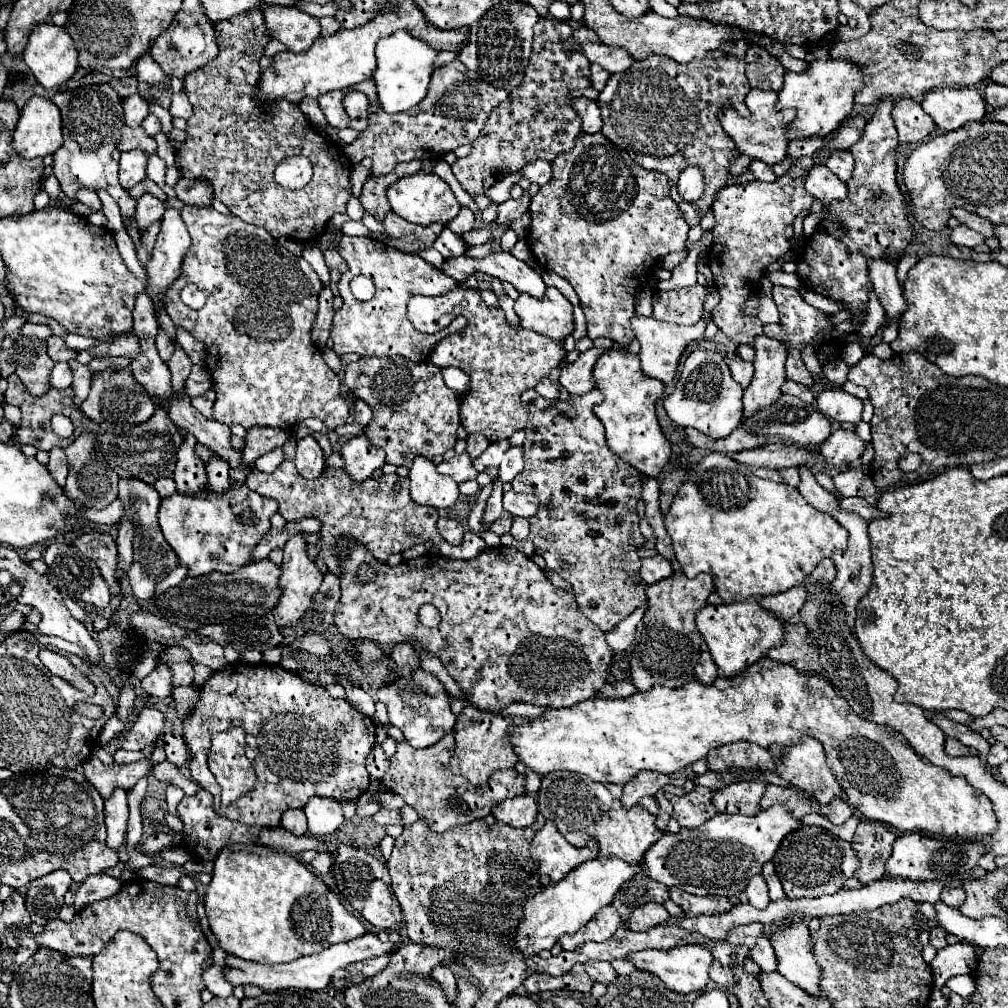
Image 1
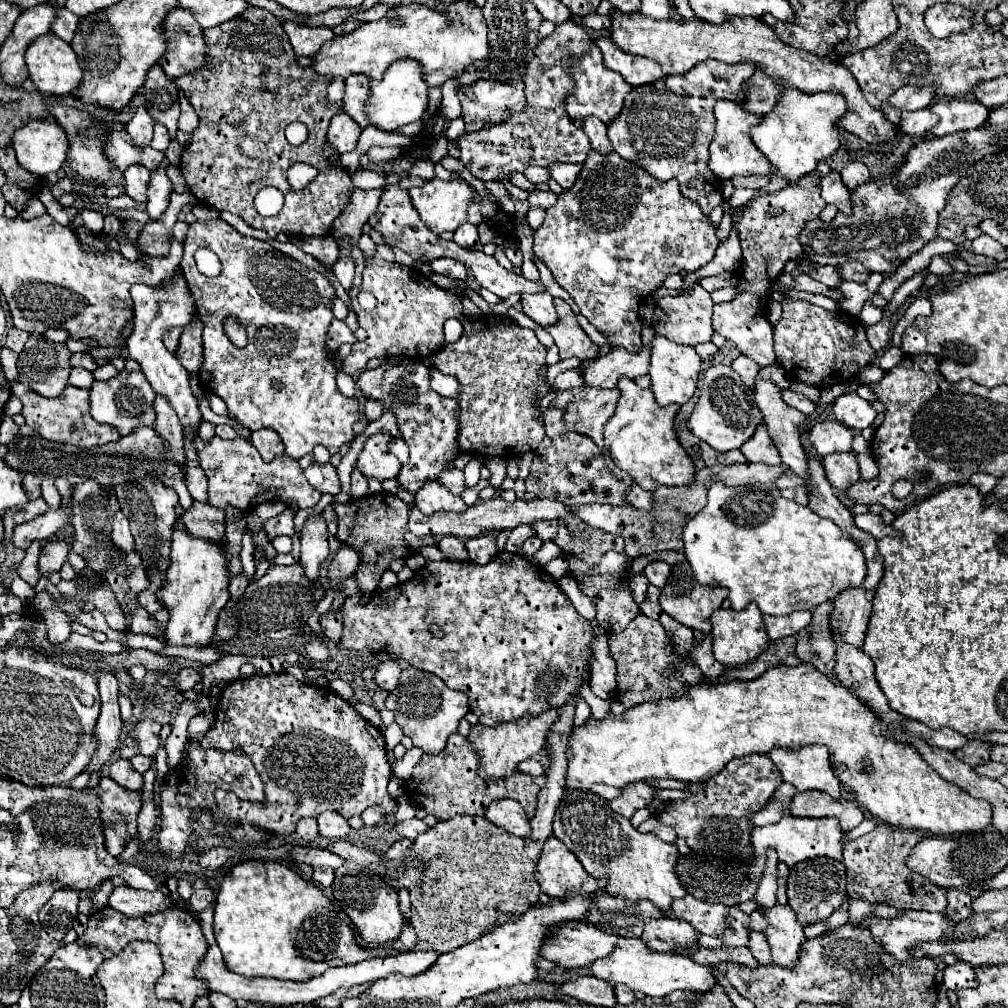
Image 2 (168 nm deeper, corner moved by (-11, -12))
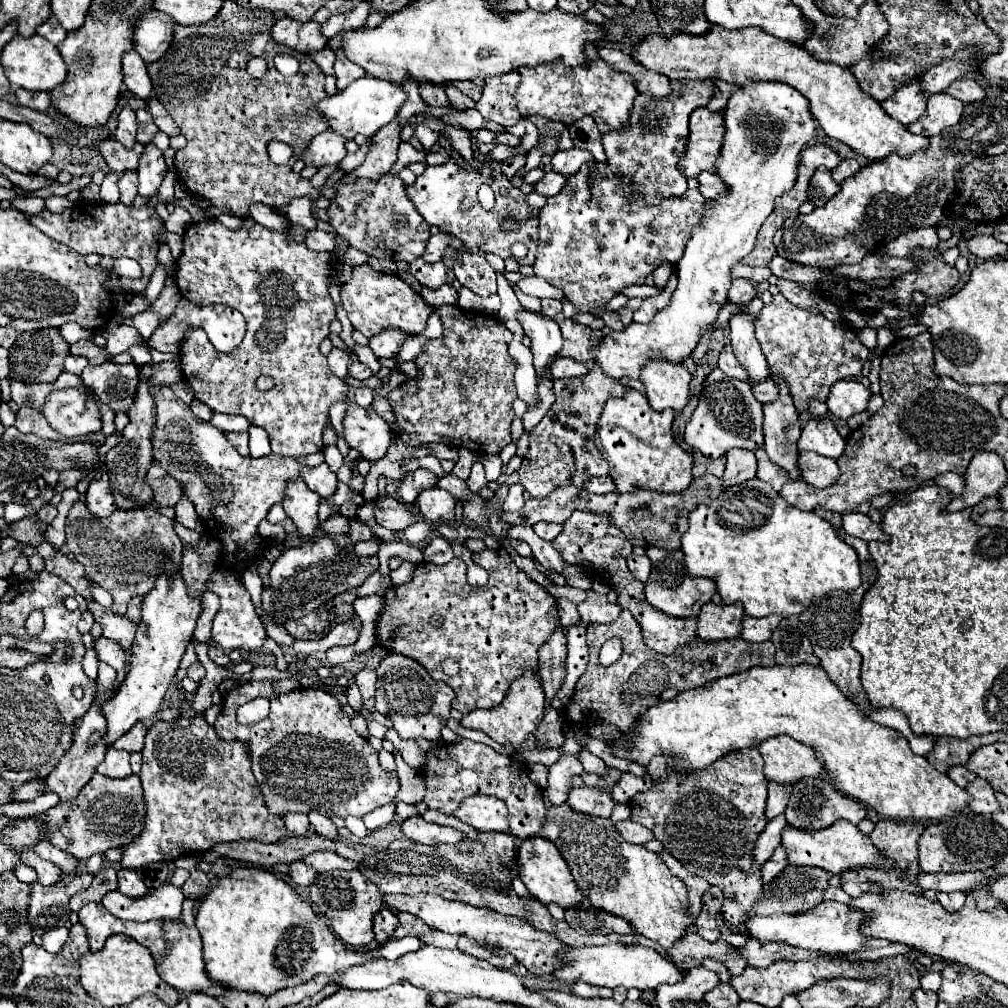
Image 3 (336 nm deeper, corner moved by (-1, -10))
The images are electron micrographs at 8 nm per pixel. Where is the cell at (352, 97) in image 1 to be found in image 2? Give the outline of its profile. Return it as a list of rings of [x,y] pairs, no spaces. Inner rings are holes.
[[[354,74],[346,78],[346,94],[344,94],[344,110],[346,114],[360,126],[368,128],[370,120],[366,118],[366,98],[370,98],[370,80],[362,74]]]

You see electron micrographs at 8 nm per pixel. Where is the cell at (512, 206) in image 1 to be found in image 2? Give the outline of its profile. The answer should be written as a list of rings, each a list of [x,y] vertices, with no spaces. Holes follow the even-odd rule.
[[[534,190],[530,196],[528,196],[528,202],[530,202],[530,206],[538,206],[538,208],[544,208],[544,210],[548,210],[550,206],[554,206],[554,202],[556,202],[556,194],[554,192],[550,192],[550,190]]]

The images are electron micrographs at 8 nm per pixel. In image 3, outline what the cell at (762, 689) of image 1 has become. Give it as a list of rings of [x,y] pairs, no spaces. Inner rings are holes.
[[[756,666],[726,678],[720,678],[716,682],[708,682],[706,686],[678,692],[674,700],[658,702],[652,706],[624,738],[620,738],[616,744],[612,744],[614,754],[620,758],[628,758],[632,762],[638,762],[646,766],[652,756],[664,754],[668,762],[674,760],[676,770],[680,772],[692,772],[702,770],[710,766],[720,756],[728,754],[730,750],[758,746],[760,742],[778,736],[788,734],[790,738],[808,744],[814,752],[818,762],[828,772],[834,786],[844,792],[846,796],[864,802],[866,806],[872,806],[878,814],[884,814],[894,820],[940,820],[944,816],[954,816],[962,806],[968,804],[970,796],[964,788],[956,786],[946,774],[936,772],[932,764],[924,756],[916,756],[904,736],[900,736],[896,730],[890,730],[888,726],[876,724],[868,718],[866,712],[862,712],[854,702],[850,702],[838,688],[828,680],[828,674],[820,666]],[[626,746],[634,746],[628,750]]]

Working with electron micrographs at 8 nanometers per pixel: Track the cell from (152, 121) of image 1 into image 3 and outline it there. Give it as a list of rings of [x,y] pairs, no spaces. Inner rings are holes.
[[[144,108],[136,110],[136,120],[138,120],[136,140],[138,140],[140,144],[148,144],[148,142],[152,142],[154,134],[158,132],[158,126],[154,124],[152,116],[148,116],[148,110],[144,110]]]

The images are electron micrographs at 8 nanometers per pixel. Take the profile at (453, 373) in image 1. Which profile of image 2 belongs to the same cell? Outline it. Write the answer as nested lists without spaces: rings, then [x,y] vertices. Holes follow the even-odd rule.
[[[432,370],[432,388],[442,394],[442,396],[450,396],[454,400],[458,400],[460,396],[460,382],[454,376],[444,376],[438,370]]]

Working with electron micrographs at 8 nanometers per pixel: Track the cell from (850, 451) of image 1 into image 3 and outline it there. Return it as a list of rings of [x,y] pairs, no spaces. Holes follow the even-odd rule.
[[[798,452],[798,468],[802,480],[814,488],[830,486],[840,476],[840,468],[834,458],[826,458],[812,452]]]

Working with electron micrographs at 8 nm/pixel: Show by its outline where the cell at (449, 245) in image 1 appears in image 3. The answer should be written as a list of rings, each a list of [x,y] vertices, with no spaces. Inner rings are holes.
[[[416,258],[412,264],[410,264],[410,272],[414,274],[414,278],[430,288],[430,290],[436,290],[440,288],[442,284],[446,284],[446,266],[442,262],[436,262],[436,264],[428,264],[424,262],[422,258]]]

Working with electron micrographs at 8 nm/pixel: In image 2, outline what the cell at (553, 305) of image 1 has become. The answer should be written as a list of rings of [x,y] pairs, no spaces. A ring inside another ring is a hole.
[[[554,298],[554,306],[558,312],[558,322],[554,326],[542,326],[542,328],[554,338],[560,350],[560,360],[566,360],[572,356],[578,356],[580,360],[598,356],[600,348],[580,328],[570,304],[562,298]]]

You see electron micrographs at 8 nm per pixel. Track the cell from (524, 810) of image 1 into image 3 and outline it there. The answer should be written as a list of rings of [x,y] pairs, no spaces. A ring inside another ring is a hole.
[[[470,796],[460,802],[454,814],[464,824],[470,824],[478,832],[508,832],[506,804],[494,796]]]

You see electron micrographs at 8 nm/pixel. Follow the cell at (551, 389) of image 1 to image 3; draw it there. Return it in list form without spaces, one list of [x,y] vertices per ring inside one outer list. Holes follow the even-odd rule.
[[[556,358],[552,364],[552,376],[556,378],[572,378],[572,376],[582,376],[588,372],[586,364],[580,364],[572,358]]]

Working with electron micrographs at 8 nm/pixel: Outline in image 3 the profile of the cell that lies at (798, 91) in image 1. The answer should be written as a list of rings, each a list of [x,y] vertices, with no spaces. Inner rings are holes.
[[[750,82],[738,86],[730,96],[724,112],[724,144],[720,150],[720,160],[716,160],[716,174],[728,186],[728,194],[710,198],[704,202],[704,220],[700,220],[698,228],[692,228],[692,238],[686,244],[686,252],[676,264],[678,286],[670,298],[668,308],[660,310],[648,324],[632,322],[622,332],[610,332],[602,344],[594,350],[594,362],[614,378],[634,378],[638,380],[640,370],[648,360],[668,360],[668,362],[684,362],[698,346],[704,336],[704,330],[714,326],[718,320],[720,308],[728,302],[728,290],[732,286],[732,268],[754,250],[756,234],[760,226],[766,222],[770,212],[774,210],[774,200],[788,192],[794,186],[800,152],[814,138],[816,122],[808,110],[808,100],[788,84],[782,82]]]

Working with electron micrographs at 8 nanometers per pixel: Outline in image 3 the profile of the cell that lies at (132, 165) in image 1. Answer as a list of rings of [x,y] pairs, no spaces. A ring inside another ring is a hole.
[[[124,172],[120,182],[120,202],[126,206],[132,206],[136,194],[138,194],[138,174],[136,172]]]

